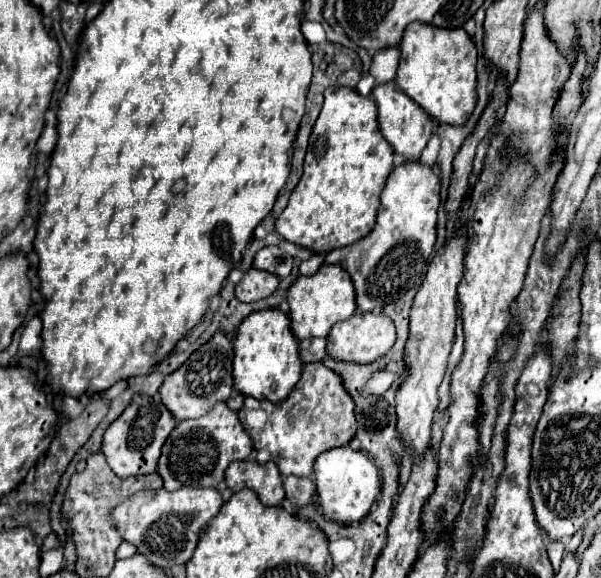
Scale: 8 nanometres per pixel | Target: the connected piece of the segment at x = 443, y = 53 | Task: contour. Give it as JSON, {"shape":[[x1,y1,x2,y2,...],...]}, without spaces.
{"shape":[[421,21,405,29,395,83,439,123,463,125,477,105,477,47,465,29,431,27]]}

